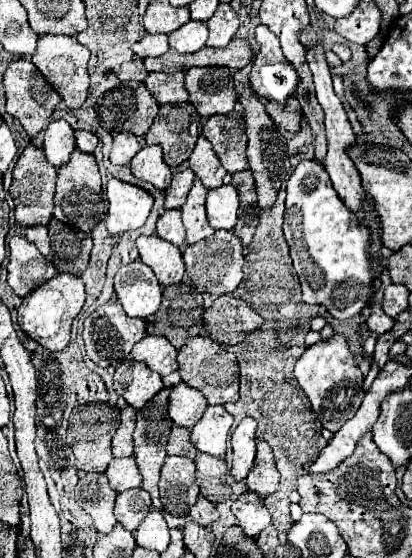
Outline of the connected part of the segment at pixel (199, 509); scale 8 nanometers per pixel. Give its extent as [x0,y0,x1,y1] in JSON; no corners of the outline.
[188,497,218,527]

